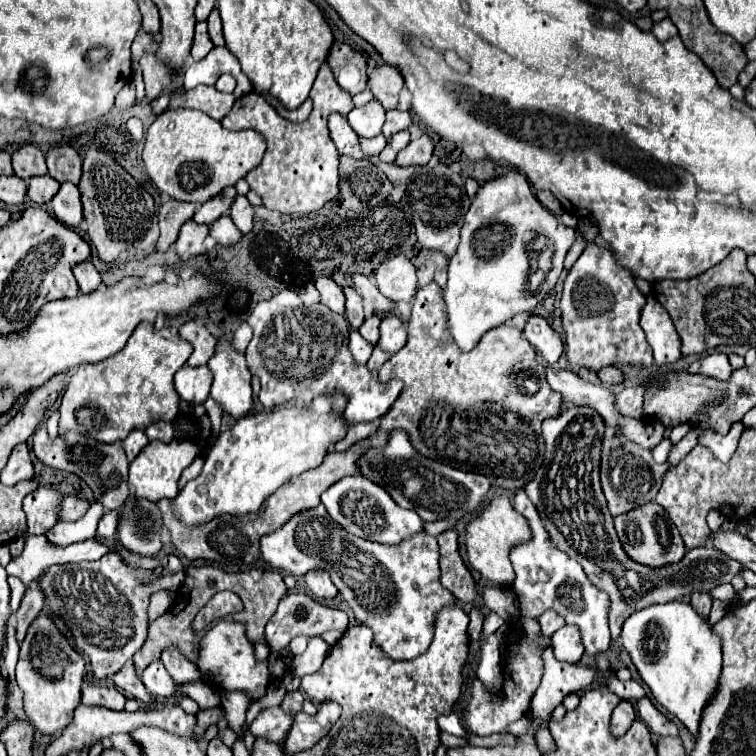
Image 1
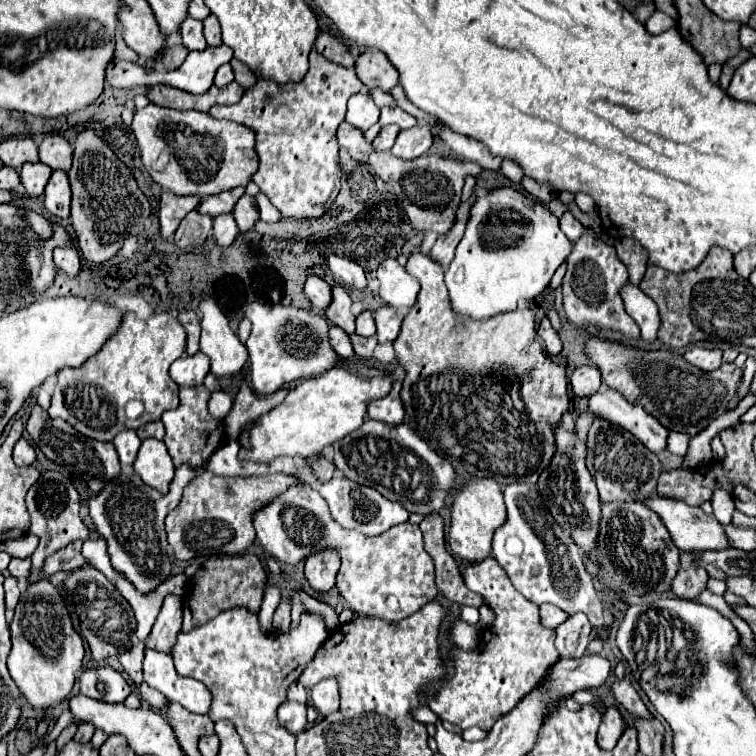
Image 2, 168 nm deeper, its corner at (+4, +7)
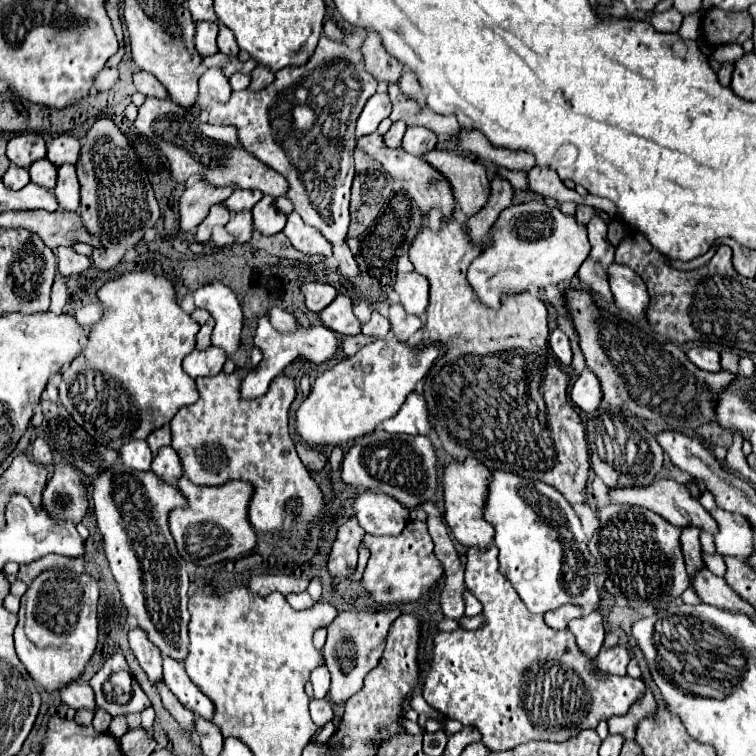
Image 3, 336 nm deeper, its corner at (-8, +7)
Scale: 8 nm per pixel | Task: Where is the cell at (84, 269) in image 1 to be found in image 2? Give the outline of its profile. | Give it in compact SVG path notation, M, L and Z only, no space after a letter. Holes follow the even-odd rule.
M54 248L54 262L60 270L64 270L70 278L76 278L82 270L80 254L76 248Z

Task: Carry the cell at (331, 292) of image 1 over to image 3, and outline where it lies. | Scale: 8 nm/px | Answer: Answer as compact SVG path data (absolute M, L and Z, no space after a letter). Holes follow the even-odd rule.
M308 282L300 290L304 294L304 304L310 312L320 312L322 308L326 308L336 298L336 290L330 284Z

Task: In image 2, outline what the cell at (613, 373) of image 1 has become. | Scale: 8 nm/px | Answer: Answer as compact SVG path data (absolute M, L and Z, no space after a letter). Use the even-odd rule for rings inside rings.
M580 366L574 370L570 384L576 396L590 396L592 392L596 392L596 388L600 388L600 372L596 366Z

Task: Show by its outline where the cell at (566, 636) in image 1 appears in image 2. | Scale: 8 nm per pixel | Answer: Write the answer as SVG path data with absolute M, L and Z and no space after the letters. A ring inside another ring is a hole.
M574 614L556 628L556 650L562 658L580 658L586 652L592 626L584 614Z

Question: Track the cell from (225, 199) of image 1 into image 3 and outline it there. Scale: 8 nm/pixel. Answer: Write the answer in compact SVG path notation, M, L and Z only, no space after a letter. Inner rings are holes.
M236 188L232 192L232 196L228 198L226 206L230 208L230 212L252 210L258 204L260 198L262 198L262 192L258 192L258 190L242 190L242 188Z

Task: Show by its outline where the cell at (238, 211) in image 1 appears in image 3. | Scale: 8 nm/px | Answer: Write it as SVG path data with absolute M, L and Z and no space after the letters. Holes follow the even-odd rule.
M264 196L256 204L256 208L252 208L252 214L254 214L254 228L260 234L272 236L282 232L286 226L286 214L276 208L276 202L270 196Z

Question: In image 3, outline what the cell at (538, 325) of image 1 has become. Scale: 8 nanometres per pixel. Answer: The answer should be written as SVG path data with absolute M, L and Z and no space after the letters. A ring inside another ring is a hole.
M554 330L550 334L550 348L552 352L556 354L556 358L560 360L562 366L568 366L570 360L572 360L572 350L570 350L570 342L568 342L568 336L562 332L562 330Z

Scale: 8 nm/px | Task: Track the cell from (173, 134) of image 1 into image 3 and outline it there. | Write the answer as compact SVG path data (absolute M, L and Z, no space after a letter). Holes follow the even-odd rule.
M146 98L144 104L138 108L134 126L166 154L172 178L176 182L186 182L190 176L200 174L204 180L216 186L236 184L240 188L260 190L262 194L268 194L272 198L286 196L288 192L288 180L282 174L274 172L266 164L260 164L254 156L248 156L244 148L240 148L240 144L236 144L234 128L210 126L206 122L200 122L196 116L174 104L170 98Z

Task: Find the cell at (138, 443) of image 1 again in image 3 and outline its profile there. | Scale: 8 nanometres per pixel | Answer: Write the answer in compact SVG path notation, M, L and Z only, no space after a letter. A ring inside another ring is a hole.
M130 440L120 450L120 462L132 470L150 470L152 464L152 452L148 448L146 440Z

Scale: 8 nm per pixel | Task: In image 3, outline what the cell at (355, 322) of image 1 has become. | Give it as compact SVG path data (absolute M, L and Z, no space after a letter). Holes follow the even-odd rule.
M338 294L322 312L320 320L330 330L342 334L342 336L356 336L360 334L360 322L352 314L352 302L348 296Z

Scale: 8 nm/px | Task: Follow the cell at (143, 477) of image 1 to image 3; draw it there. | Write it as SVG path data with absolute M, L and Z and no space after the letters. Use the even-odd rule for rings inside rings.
M170 446L162 448L158 452L158 456L152 460L152 468L150 468L160 480L168 482L168 484L174 484L182 472L180 472L180 458L176 456L176 452L172 452Z

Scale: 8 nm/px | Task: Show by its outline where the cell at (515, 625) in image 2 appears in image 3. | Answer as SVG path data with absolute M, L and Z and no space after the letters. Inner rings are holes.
M490 544L486 550L468 548L464 564L464 584L482 602L484 626L478 630L454 630L438 632L434 636L434 650L430 670L424 680L426 702L446 718L454 718L464 726L474 726L482 734L482 744L492 750L510 750L522 742L548 740L566 742L580 730L596 728L602 720L626 712L644 692L640 678L602 674L596 668L596 660L584 656L576 646L570 630L552 630L546 626L540 614L528 612L524 602L512 590L512 584L504 580L496 564L496 546Z

